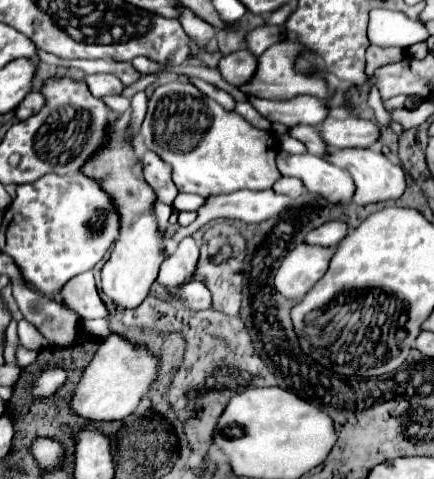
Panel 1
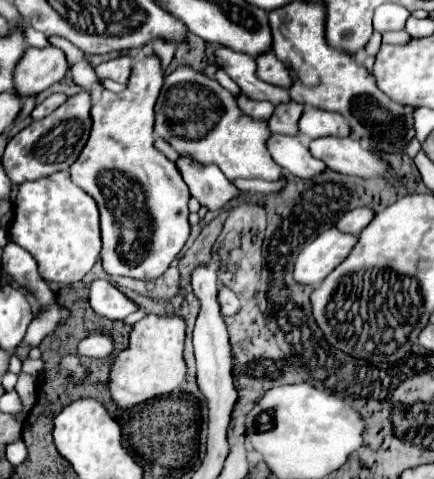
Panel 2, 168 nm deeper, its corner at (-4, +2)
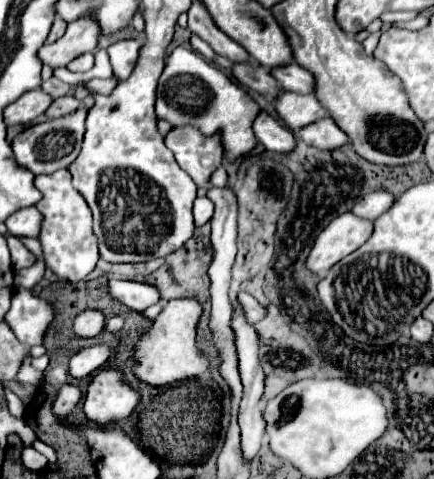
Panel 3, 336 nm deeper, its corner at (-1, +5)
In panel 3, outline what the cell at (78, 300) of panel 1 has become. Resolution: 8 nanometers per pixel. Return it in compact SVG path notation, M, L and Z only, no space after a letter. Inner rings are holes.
M109 277L107 287L109 287L109 295L131 311L141 313L143 309L147 309L149 305L155 305L159 301L157 289L147 283L135 283L135 281L123 281L117 277Z

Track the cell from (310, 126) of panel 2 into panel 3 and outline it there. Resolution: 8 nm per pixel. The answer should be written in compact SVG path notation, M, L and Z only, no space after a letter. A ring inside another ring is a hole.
M285 91L281 95L281 99L277 99L275 109L281 115L281 119L285 121L285 125L293 131L299 131L299 129L327 117L325 107L321 107L321 103L317 103L315 95L299 95L299 93L291 93L291 91Z

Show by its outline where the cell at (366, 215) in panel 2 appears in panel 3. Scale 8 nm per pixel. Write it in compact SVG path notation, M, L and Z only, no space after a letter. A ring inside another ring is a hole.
M375 191L365 195L353 209L351 213L361 217L361 219L369 219L375 221L379 215L383 215L389 207L393 205L393 195L387 191Z

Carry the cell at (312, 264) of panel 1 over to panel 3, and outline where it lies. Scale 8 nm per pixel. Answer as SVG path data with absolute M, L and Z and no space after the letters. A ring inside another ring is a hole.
M351 213L335 217L333 223L329 223L315 239L309 257L305 261L305 267L311 273L323 277L337 261L359 249L369 239L371 233L373 221L357 219Z

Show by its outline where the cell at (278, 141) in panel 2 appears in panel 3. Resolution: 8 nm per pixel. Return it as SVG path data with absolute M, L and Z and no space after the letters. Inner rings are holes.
M261 113L261 117L255 119L253 123L255 137L259 143L265 147L269 153L279 153L279 155L289 155L297 147L295 135L283 127L279 121L275 121L269 113Z

